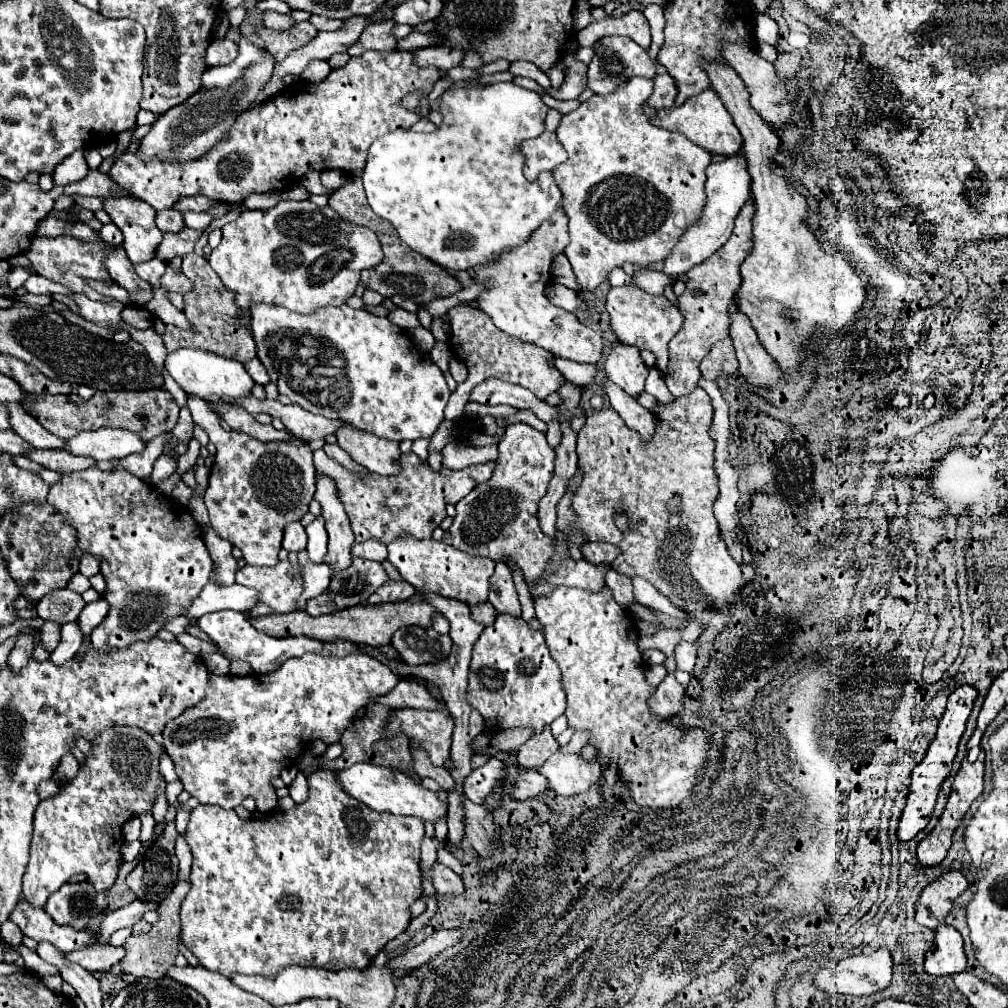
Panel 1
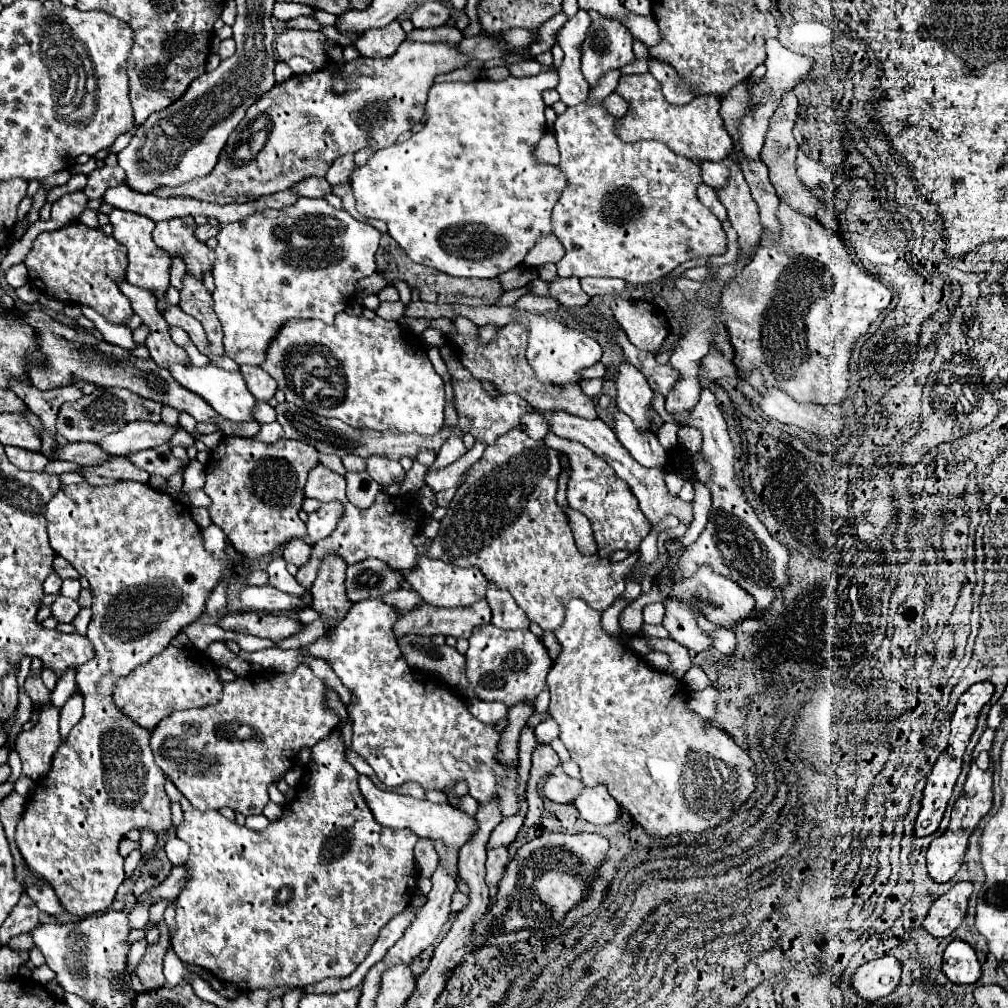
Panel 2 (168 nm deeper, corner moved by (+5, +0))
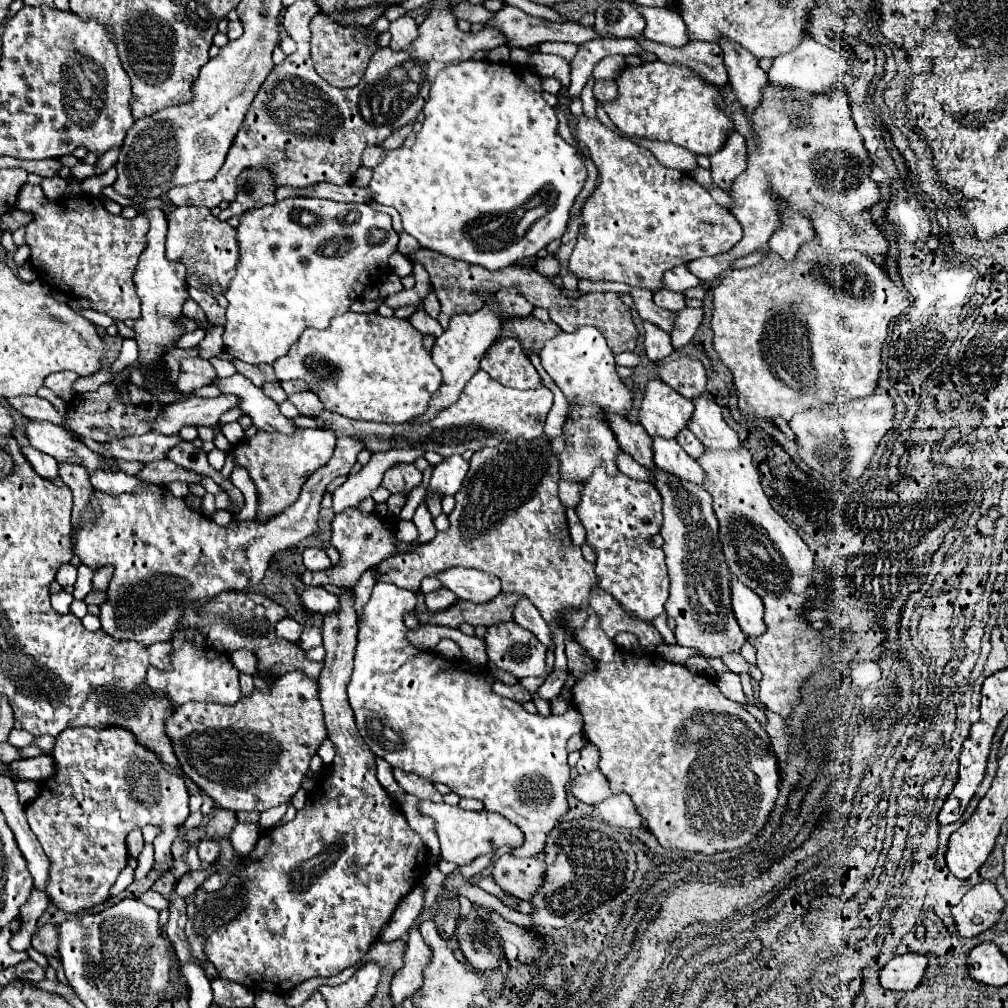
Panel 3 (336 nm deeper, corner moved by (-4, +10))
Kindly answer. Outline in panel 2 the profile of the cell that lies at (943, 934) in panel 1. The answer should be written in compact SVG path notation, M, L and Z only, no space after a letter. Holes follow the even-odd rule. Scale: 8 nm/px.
M953 940L943 954L943 972L953 984L975 984L981 978L981 964L967 942Z

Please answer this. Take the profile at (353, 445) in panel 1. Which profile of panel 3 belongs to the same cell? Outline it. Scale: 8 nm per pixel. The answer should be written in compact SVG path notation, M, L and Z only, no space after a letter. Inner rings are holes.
M396 464L384 474L382 486L388 488L390 494L396 492L410 494L410 490L420 482L422 482L422 472L414 464Z

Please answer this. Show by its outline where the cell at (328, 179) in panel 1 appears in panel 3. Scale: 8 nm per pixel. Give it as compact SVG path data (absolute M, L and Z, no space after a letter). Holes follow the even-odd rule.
M368 146L362 152L362 166L364 168L374 168L376 164L380 164L382 158L384 158L384 150L380 150L378 146Z

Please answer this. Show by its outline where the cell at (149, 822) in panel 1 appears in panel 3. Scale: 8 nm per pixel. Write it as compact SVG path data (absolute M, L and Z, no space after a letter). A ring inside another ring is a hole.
M130 858L128 862L130 862L130 864L122 870L122 874L118 876L116 884L114 884L114 886L112 886L112 890L110 890L110 894L112 894L112 896L122 894L122 892L124 892L124 890L134 882L134 870L138 868L138 860L136 860L136 858Z

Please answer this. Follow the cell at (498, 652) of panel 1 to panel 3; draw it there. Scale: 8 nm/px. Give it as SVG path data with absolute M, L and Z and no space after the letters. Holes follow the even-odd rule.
M498 622L498 624L488 626L484 644L486 644L488 660L494 662L500 670L510 672L518 680L526 678L526 676L544 676L546 674L546 646L536 636L532 636L532 632L520 628L516 622Z

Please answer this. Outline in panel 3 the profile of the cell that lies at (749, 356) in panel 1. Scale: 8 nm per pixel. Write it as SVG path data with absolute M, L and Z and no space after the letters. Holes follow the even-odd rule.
M872 394L852 402L832 402L822 410L808 410L792 416L788 422L796 434L802 460L820 470L828 480L860 478L870 464L872 452L886 430L892 428L894 402L888 394Z

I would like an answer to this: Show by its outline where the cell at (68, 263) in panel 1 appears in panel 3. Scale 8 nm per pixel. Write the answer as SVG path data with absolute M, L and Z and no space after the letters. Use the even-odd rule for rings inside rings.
M24 184L16 200L18 208L28 208L34 220L26 226L26 244L30 246L30 264L50 288L72 296L92 300L94 310L114 320L138 320L140 298L132 276L144 250L144 232L148 220L138 214L134 220L112 216L94 196L66 198L58 202L46 200L40 186Z

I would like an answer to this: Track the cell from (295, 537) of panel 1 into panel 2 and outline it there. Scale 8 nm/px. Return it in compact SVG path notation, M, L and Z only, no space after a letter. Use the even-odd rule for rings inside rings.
M293 538L293 540L285 546L285 552L283 552L283 558L285 558L287 562L295 564L297 568L303 566L303 564L307 564L307 558L309 558L309 556L311 556L311 548L309 548L303 540L299 540L299 538Z

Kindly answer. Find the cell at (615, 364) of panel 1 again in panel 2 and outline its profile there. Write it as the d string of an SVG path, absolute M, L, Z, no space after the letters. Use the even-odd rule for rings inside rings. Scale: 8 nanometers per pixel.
M625 362L617 376L617 406L625 412L639 430L653 432L653 418L649 410L653 408L653 390L649 388L645 376Z

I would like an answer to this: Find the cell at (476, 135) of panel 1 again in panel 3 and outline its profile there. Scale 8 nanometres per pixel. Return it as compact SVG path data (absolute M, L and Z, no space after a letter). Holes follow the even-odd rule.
M468 60L468 62L452 64L444 70L440 70L432 88L430 88L430 98L424 104L424 116L426 118L424 118L422 130L416 134L416 142L410 148L400 146L396 150L390 150L384 156L384 160L376 168L372 168L372 178L370 178L370 184L368 184L370 198L378 204L394 206L402 216L404 232L414 236L422 248L434 250L434 252L450 256L454 260L464 260L468 264L476 264L476 266L482 266L486 270L500 270L500 268L512 266L520 258L536 256L554 238L560 238L564 234L566 224L568 224L568 212L570 212L574 198L580 194L584 180L586 180L586 168L584 168L582 160L578 158L576 148L570 146L558 134L556 112L554 112L552 106L548 106L544 102L542 92L544 92L542 78L532 68L526 68L526 66L494 64L494 62L488 62L488 60L482 60L482 62Z

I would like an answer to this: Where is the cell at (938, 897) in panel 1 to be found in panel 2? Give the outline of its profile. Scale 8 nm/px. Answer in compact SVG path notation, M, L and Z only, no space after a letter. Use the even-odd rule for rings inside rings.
M957 882L945 896L933 902L927 918L923 920L923 928L937 938L951 936L967 916L971 894L973 882Z

